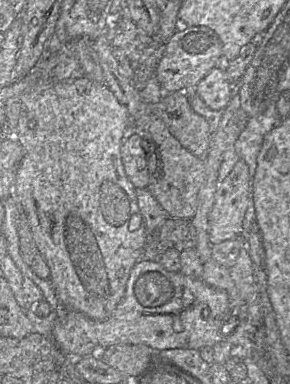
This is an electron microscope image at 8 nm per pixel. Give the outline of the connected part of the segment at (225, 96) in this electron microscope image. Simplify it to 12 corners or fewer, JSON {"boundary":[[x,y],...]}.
{"boundary":[[216,67],[193,91],[210,109],[223,111],[235,87]]}

